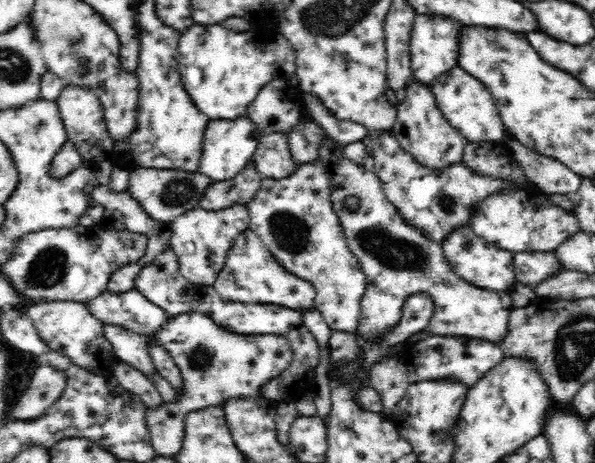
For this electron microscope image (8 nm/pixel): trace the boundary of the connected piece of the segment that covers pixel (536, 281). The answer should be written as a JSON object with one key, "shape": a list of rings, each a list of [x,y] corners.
{"shape":[[[554,251],[543,253],[515,253],[516,280],[535,288],[549,277],[566,271]]]}

